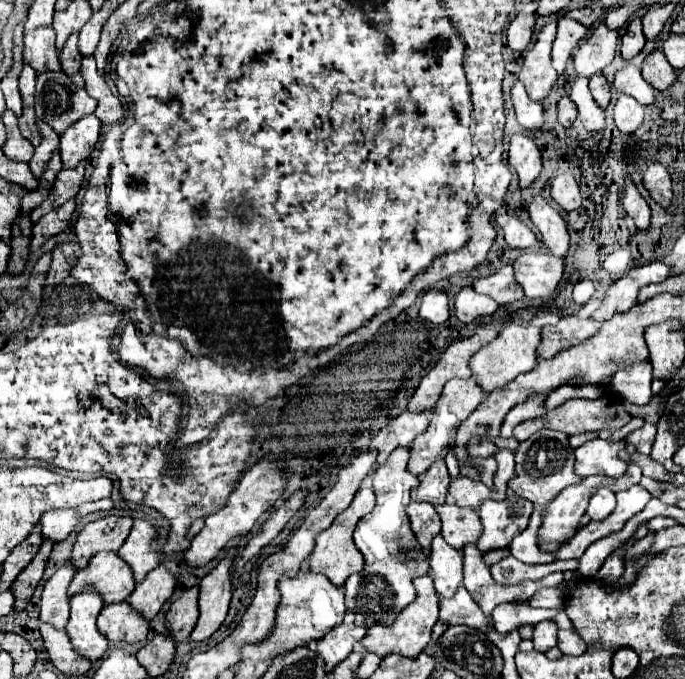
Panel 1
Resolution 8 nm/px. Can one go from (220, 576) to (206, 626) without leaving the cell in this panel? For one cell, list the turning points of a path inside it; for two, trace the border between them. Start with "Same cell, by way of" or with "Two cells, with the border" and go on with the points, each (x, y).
Same cell, by way of (212, 601)

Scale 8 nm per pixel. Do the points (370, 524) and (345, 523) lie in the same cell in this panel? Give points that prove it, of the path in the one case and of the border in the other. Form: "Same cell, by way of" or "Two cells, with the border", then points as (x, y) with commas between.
Two cells, with the border (365, 564), (362, 553), (356, 548), (353, 533), (358, 522), (374, 509), (375, 494), (373, 487), (370, 485)

